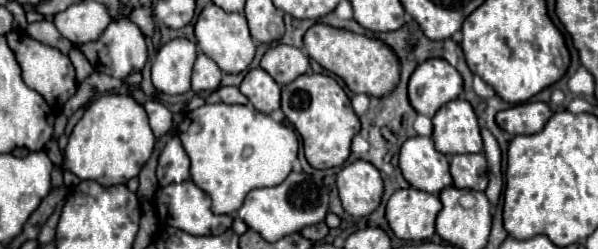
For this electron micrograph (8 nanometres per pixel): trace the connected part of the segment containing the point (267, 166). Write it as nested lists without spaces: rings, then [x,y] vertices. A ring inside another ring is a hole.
[[[204,104],[184,114],[176,136],[190,156],[190,178],[200,190],[210,194],[214,214],[238,212],[250,190],[278,186],[292,172],[292,162],[298,154],[296,132],[250,104]]]

